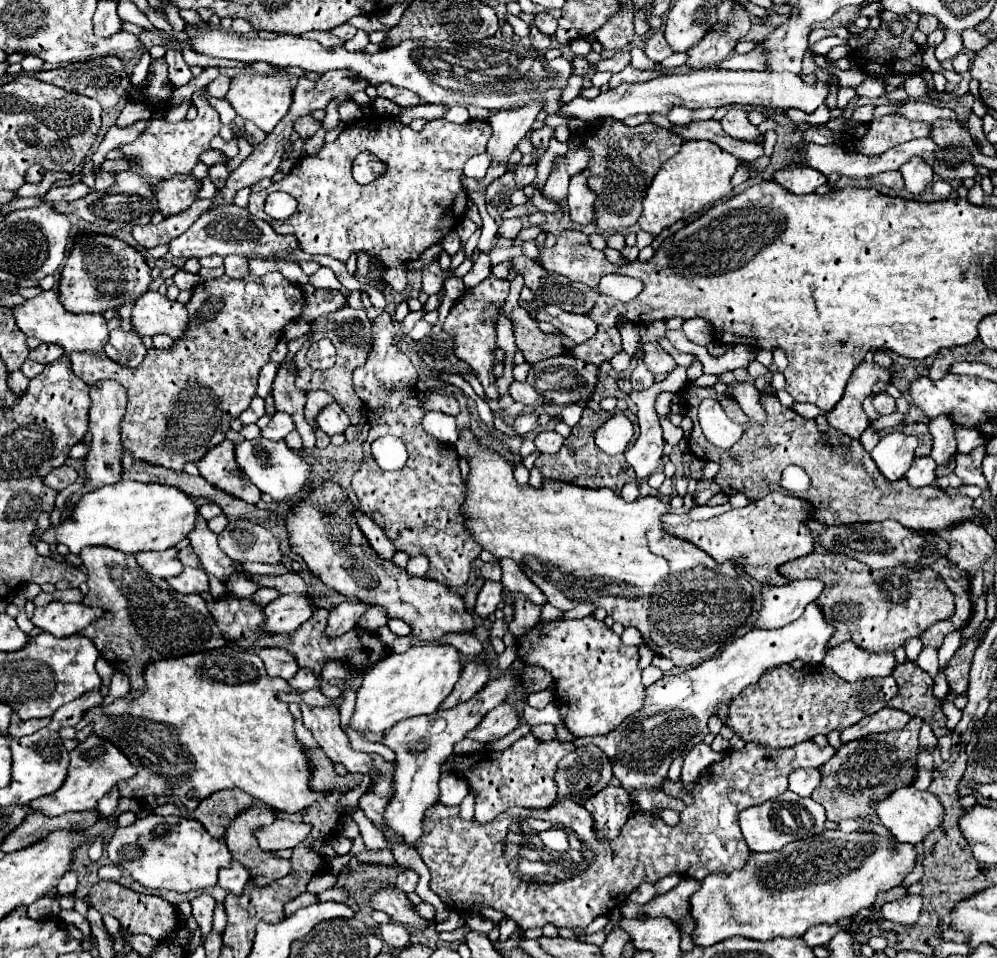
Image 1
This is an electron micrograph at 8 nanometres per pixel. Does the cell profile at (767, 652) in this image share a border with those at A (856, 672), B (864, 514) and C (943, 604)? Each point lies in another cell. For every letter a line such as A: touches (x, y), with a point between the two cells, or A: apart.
A: touches (825, 654)
B: apart
C: touches (827, 621)

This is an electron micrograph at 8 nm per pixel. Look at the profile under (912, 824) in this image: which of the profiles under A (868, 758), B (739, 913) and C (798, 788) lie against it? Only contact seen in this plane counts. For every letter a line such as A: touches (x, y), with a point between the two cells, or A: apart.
A: touches (883, 798)
B: touches (900, 841)
C: apart

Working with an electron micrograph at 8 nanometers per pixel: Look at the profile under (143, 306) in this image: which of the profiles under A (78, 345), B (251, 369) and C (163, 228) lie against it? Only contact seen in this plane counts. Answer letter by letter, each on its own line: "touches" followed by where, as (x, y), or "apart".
A: apart
B: touches (187, 323)
C: apart

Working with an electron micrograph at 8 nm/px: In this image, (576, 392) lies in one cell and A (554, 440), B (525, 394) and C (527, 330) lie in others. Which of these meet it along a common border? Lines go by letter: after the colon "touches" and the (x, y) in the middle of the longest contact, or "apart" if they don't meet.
A: apart
B: touches (534, 389)
C: touches (548, 357)

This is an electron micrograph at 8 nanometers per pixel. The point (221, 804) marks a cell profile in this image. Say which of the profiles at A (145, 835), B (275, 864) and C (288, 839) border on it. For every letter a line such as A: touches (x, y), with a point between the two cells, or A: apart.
A: touches (207, 830)
B: touches (233, 820)
C: apart

